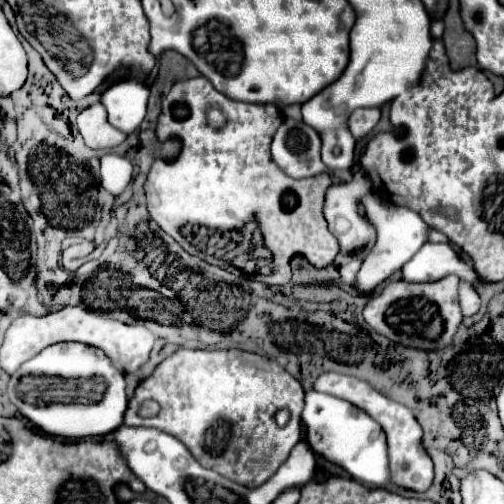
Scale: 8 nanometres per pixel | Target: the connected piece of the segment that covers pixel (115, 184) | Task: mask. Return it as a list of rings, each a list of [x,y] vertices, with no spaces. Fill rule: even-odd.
[[[109,153],[101,157],[101,169],[99,169],[101,185],[111,195],[121,195],[127,185],[133,181],[133,165],[129,159]]]

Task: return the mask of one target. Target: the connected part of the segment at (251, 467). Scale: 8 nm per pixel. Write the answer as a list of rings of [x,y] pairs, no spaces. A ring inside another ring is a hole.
[[[177,349],[135,389],[125,411],[125,425],[155,427],[179,437],[203,467],[251,489],[273,477],[291,449],[301,441],[303,399],[305,391],[301,383],[269,357],[239,349]],[[147,401],[159,405],[153,417],[141,415]],[[281,407],[291,411],[291,421],[283,429],[275,425],[275,413]]]

